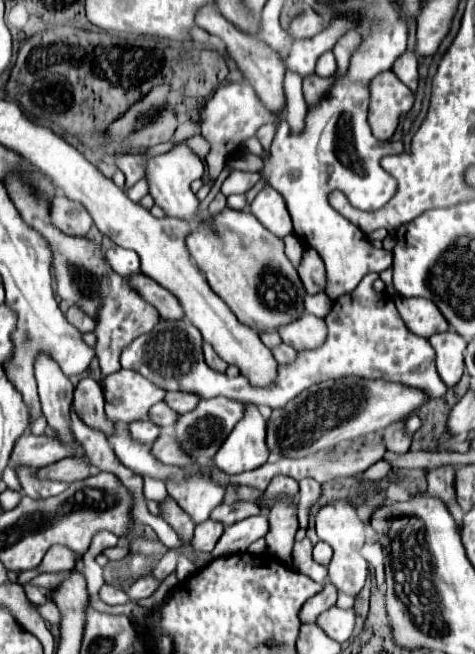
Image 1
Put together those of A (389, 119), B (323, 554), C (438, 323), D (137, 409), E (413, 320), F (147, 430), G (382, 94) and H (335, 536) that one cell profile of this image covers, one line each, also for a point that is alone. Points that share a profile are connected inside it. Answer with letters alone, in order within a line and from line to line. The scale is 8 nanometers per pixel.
A G
B
C E
D
F
H

